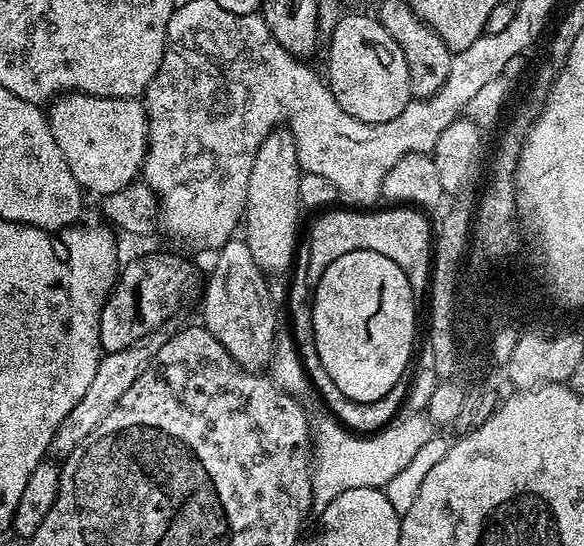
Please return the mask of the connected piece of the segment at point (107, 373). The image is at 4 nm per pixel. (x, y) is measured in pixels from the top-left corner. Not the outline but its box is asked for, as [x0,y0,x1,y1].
[50,346,152,457]

